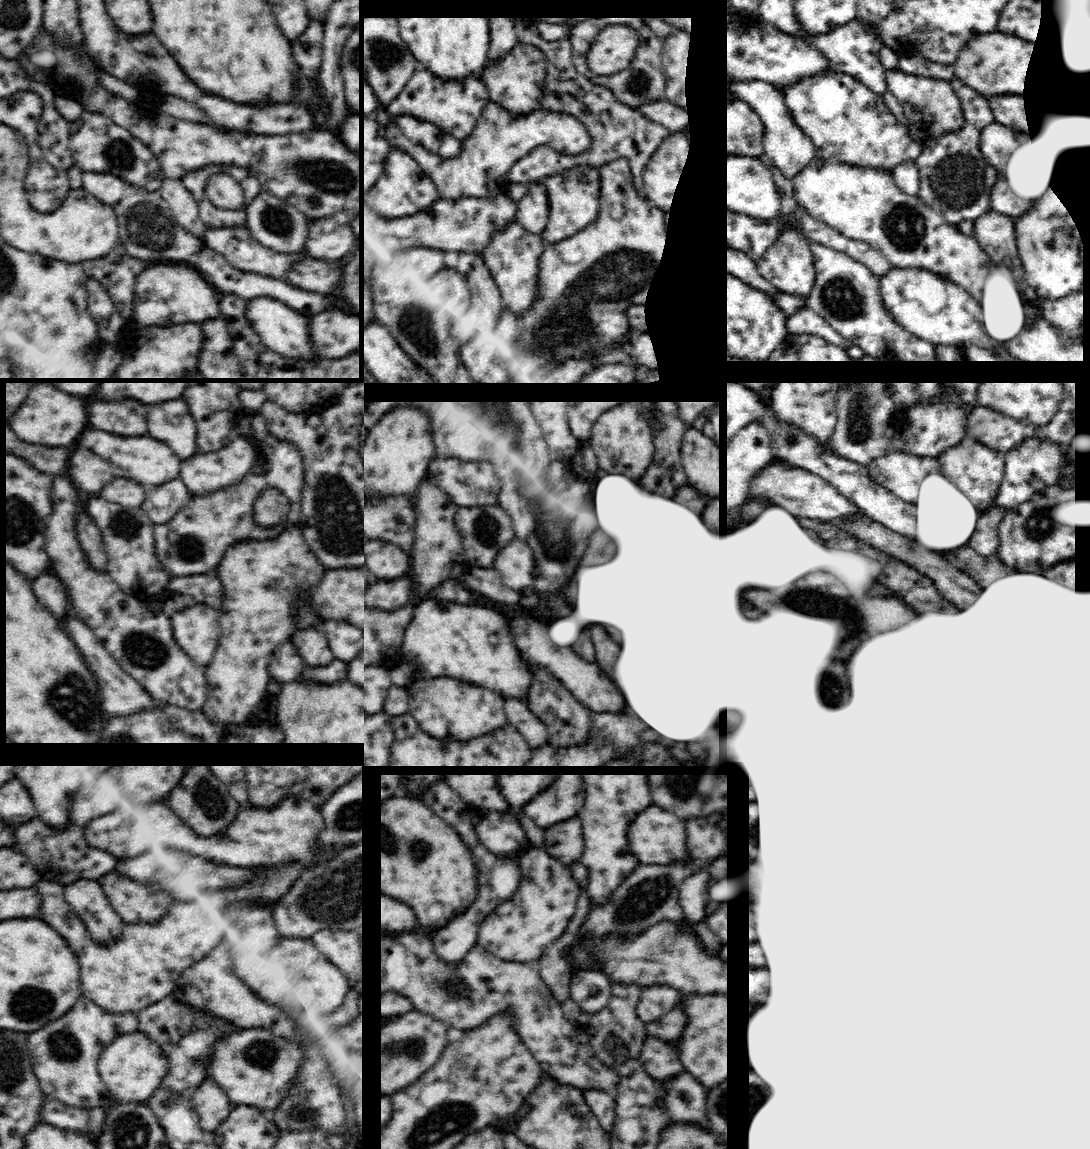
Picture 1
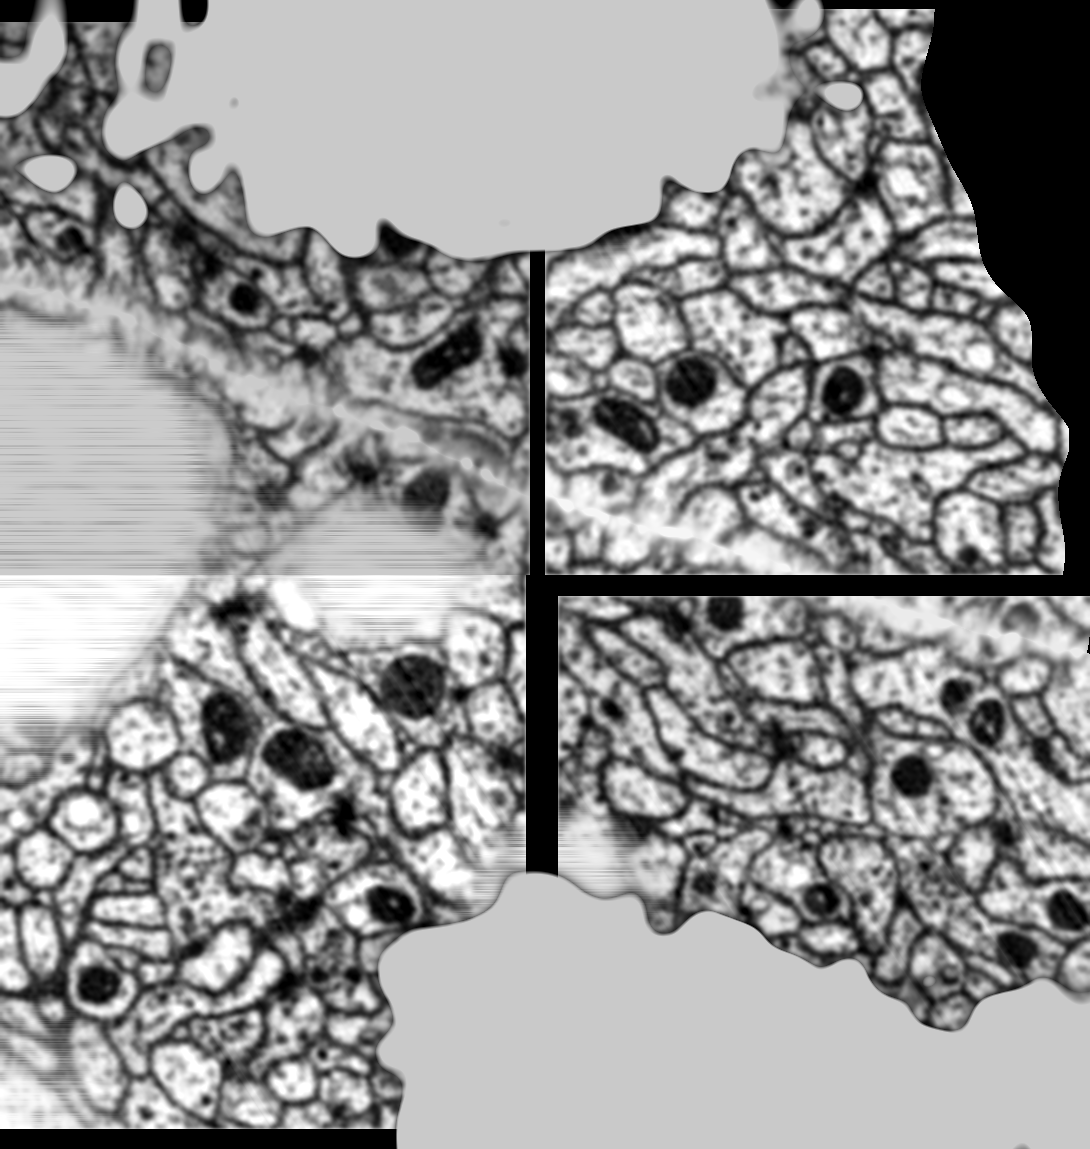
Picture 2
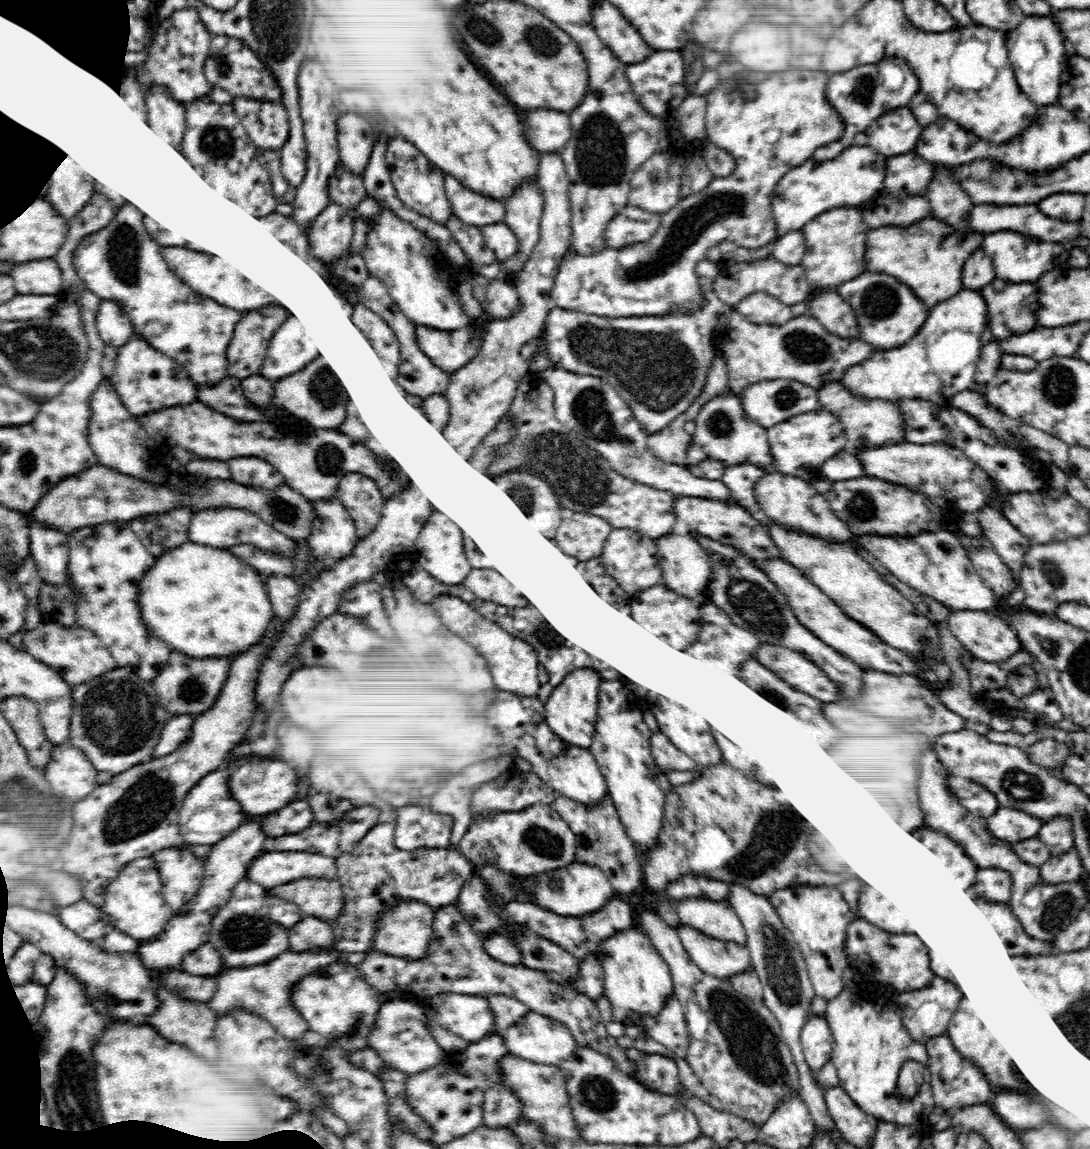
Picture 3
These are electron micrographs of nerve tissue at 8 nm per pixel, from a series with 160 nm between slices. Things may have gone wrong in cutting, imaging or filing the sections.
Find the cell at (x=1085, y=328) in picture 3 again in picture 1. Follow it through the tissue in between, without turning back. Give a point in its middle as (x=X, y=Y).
(x=831, y=4)

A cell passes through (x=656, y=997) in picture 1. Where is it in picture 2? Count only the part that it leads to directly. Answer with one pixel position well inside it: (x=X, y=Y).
(x=598, y=310)

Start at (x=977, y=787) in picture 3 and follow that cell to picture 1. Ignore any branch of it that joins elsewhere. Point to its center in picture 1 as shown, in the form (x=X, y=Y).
(x=710, y=471)

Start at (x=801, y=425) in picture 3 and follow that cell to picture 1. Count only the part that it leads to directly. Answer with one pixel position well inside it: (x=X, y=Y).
(x=973, y=472)

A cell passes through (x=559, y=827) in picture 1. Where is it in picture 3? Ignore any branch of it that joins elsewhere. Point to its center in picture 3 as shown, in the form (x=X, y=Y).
(x=770, y=128)

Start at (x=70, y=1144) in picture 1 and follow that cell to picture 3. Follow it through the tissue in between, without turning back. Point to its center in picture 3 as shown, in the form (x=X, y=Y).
(x=265, y=786)

